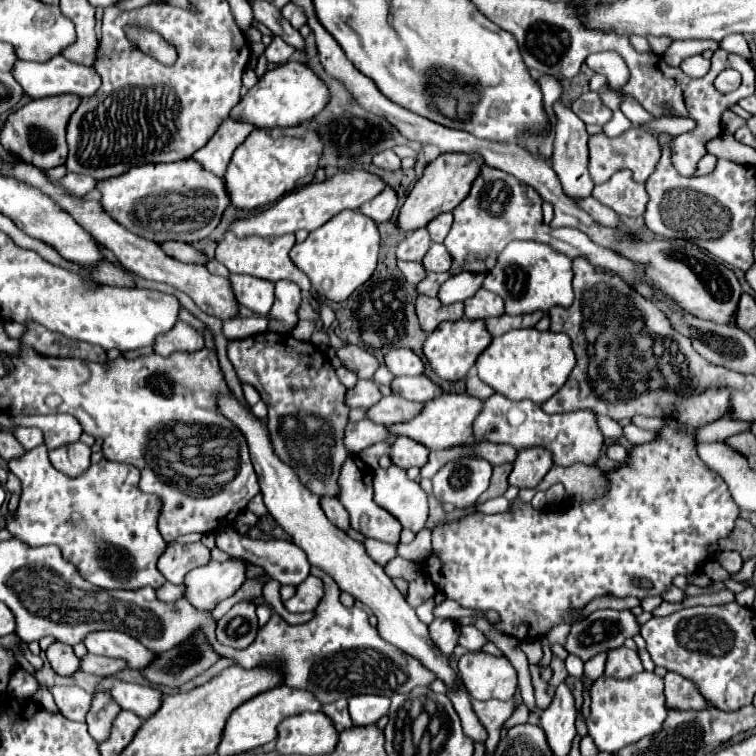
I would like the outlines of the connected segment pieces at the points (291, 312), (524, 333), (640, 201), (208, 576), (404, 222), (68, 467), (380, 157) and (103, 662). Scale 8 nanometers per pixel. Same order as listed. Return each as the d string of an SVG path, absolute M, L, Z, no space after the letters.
M293 282L275 284L275 304L271 308L269 330L271 332L291 332L299 318L297 308L301 304L301 290Z
M517 328L493 342L479 354L475 362L477 376L489 384L497 394L503 394L509 400L531 400L543 404L549 400L567 380L575 366L575 352L571 350L571 340L567 334L539 332L535 328Z
M619 170L605 184L595 186L593 198L613 208L617 214L633 218L645 214L645 206L649 200L645 186L633 182L629 170Z
M229 560L195 568L185 578L185 600L197 610L211 612L221 600L235 594L245 582L245 562Z
M447 152L437 156L433 162L427 164L423 176L417 180L417 184L413 186L413 190L409 192L405 204L401 206L399 218L397 218L397 228L403 230L405 234L425 228L427 222L435 216L439 216L441 212L451 212L455 206L459 206L469 190L473 180L479 176L483 166L483 158L479 154L463 154L463 152Z
M75 442L71 446L51 450L49 460L65 476L79 476L91 466L91 448L83 442Z
M385 150L385 152L377 154L373 158L373 164L377 168L385 168L385 170L399 170L401 168L401 160L399 160L399 156L393 150Z
M87 654L81 660L81 670L97 674L97 676L113 676L113 674L119 674L119 672L127 670L127 666L129 664L125 660L107 658L107 656L95 656L95 654Z

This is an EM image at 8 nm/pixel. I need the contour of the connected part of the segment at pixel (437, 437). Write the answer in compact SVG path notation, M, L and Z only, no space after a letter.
M441 394L431 402L425 402L423 410L411 420L391 424L387 430L395 436L407 436L415 442L423 442L423 446L429 450L445 450L447 446L471 444L471 420L475 420L475 414L479 414L479 406L481 400L469 394Z

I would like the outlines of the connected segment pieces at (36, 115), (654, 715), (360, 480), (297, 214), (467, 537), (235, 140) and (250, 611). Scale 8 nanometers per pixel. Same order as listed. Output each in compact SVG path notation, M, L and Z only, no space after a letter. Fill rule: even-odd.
M59 94L59 96L31 100L23 108L9 114L7 122L3 124L3 128L1 128L3 148L9 154L13 154L25 162L39 166L41 170L49 170L49 168L65 164L65 160L67 160L67 140L65 140L67 122L69 122L71 114L77 110L79 102L81 102L81 98L77 94Z
M639 672L625 680L599 676L591 686L591 714L587 718L587 730L599 752L613 754L631 742L639 742L647 734L659 732L665 716L663 678L653 672Z
M349 456L339 472L339 502L345 506L345 510L349 512L351 518L351 528L355 528L357 532L361 532L367 538L375 538L381 542L389 542L393 546L399 544L399 534L403 530L401 522L397 522L387 510L383 510L381 506L377 506L371 498L371 480L373 480L373 472L371 468L359 460L359 456Z
M349 170L349 172L337 172L335 176L331 176L325 182L315 182L309 186L303 186L299 190L293 190L289 194L285 194L283 198L279 198L275 204L269 204L265 210L239 218L231 224L231 232L237 238L243 236L283 236L289 232L297 232L297 230L307 230L313 232L319 226L323 226L325 222L329 222L333 216L337 216L343 210L355 210L361 204L369 202L371 198L375 198L379 194L379 190L385 188L385 182L365 170Z
M661 430L655 442L635 446L629 452L627 464L607 472L607 478L609 490L605 498L563 506L563 514L533 510L531 504L523 504L517 498L511 502L513 510L507 514L477 512L461 518L457 524L435 528L433 554L427 560L427 574L435 588L465 608L499 612L501 624L495 626L499 632L515 636L517 640L535 640L553 626L569 622L573 610L581 610L597 596L635 596L639 600L659 596L671 586L675 576L687 576L699 570L707 560L707 546L725 538L739 518L739 508L735 506L727 484L719 474L703 466L701 458L695 454L695 440L687 432ZM635 578L649 580L651 588L633 584Z
M227 118L223 126L211 136L211 142L193 154L193 160L201 162L205 170L211 170L215 176L225 176L225 170L231 162L235 148L255 130L253 124L241 122L237 118Z
M253 602L235 604L219 622L217 622L217 642L235 650L247 648L257 636L257 614Z

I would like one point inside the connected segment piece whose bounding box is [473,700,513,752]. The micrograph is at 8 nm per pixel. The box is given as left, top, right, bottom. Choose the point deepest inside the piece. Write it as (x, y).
(493, 714)

